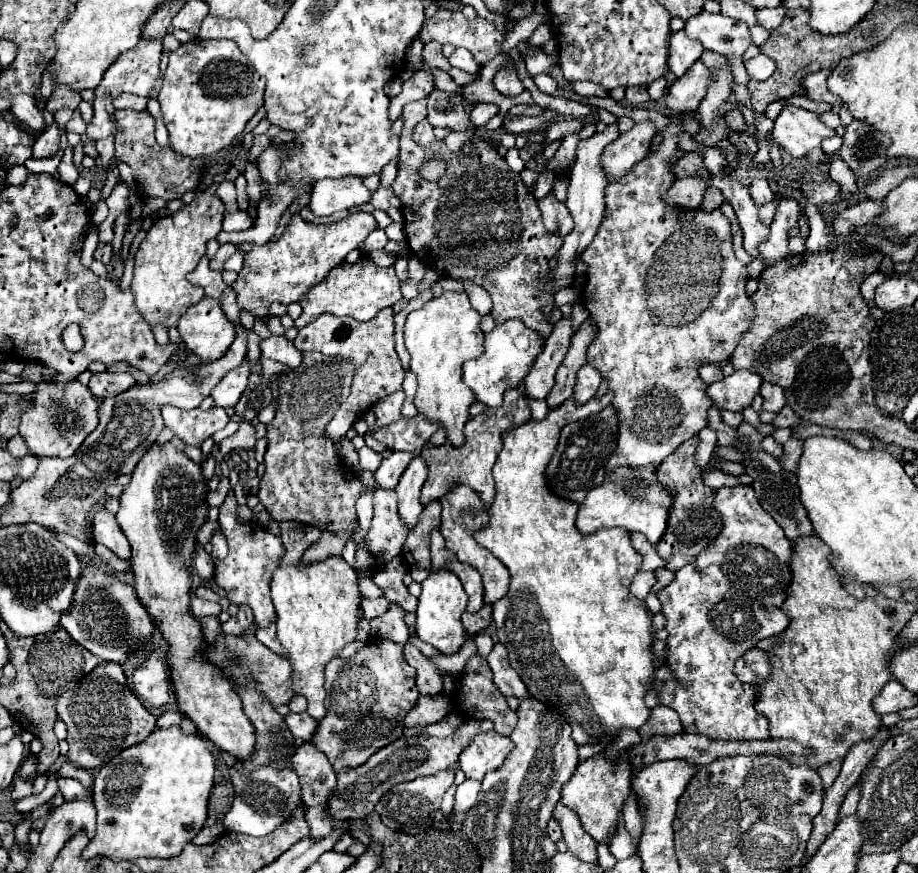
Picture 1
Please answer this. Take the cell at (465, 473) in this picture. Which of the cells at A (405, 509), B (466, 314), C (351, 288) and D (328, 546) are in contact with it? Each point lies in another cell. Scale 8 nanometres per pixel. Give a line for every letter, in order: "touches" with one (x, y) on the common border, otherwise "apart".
A: touches (425, 480)
B: touches (463, 435)
C: apart
D: apart

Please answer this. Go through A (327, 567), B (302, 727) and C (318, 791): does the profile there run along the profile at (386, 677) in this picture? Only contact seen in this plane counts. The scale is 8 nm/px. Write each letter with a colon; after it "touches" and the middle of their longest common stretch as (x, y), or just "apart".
A: touches (324, 687)
B: touches (315, 730)
C: touches (325, 755)

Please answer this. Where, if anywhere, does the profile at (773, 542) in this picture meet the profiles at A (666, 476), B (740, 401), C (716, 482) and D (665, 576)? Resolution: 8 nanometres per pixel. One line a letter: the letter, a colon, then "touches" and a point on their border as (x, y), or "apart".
A: touches (713, 538)
B: apart
C: touches (728, 487)
D: touches (667, 584)

